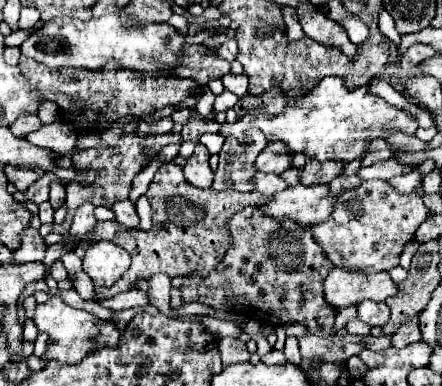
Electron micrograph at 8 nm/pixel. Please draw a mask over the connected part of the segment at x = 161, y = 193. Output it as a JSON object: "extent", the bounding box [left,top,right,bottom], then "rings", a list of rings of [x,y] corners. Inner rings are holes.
{"extent":[97,161,273,297],"rings":[[[167,161],[159,167],[153,183],[147,189],[147,199],[153,209],[153,225],[149,231],[141,229],[123,229],[115,233],[113,243],[129,251],[131,264],[129,271],[109,289],[97,287],[97,297],[113,297],[117,293],[129,291],[131,285],[139,279],[149,279],[155,273],[167,273],[171,277],[185,275],[191,271],[197,273],[207,273],[209,269],[217,267],[217,261],[225,255],[225,251],[231,245],[231,235],[229,235],[229,219],[241,211],[243,207],[249,207],[253,199],[253,205],[265,205],[273,197],[263,195],[263,193],[217,193],[213,189],[197,189],[193,187],[185,177],[179,165],[173,161]]]}

